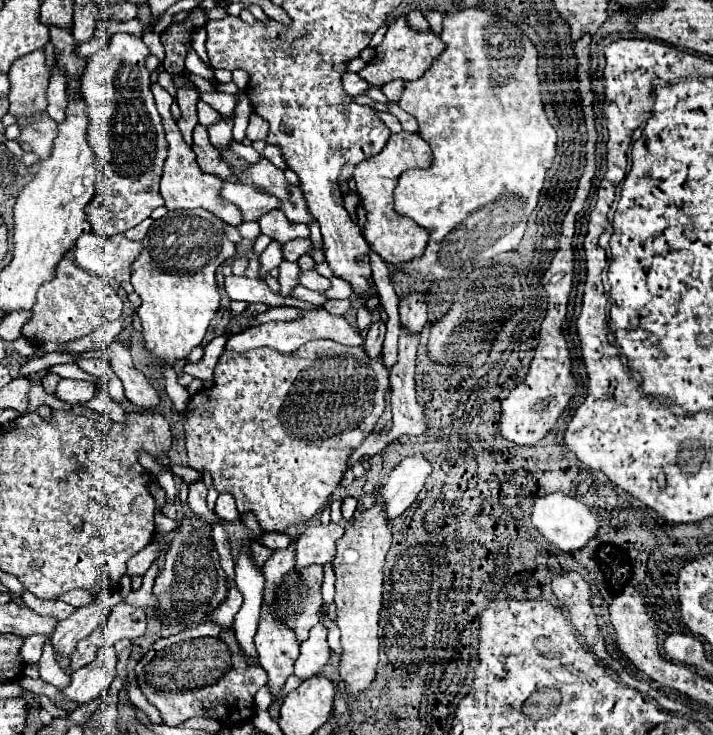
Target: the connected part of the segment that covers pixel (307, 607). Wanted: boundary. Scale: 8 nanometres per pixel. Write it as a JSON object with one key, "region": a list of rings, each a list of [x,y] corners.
{"region":[[[307,566],[303,570],[291,570],[285,574],[281,584],[275,590],[275,604],[273,604],[273,616],[287,624],[293,632],[297,642],[305,642],[309,636],[309,630],[319,622],[319,610],[323,604],[321,598],[321,584],[323,584],[323,566]]]}

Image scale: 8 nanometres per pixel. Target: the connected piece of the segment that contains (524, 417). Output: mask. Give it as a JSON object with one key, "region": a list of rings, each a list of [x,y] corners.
{"region":[[[565,226],[563,236],[559,240],[561,248],[555,252],[549,270],[543,274],[543,284],[549,284],[551,288],[551,300],[547,302],[547,314],[539,334],[539,343],[531,362],[531,370],[525,382],[513,390],[513,398],[503,402],[503,414],[501,420],[497,422],[503,438],[521,446],[535,446],[539,440],[543,440],[549,434],[549,430],[555,426],[559,416],[565,412],[575,394],[575,378],[571,372],[573,360],[563,336],[563,322],[567,318],[567,302],[573,288],[573,270],[575,270],[573,236],[575,236],[575,226]]]}

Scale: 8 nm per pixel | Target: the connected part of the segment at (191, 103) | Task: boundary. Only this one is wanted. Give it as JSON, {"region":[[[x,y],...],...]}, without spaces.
{"region":[[[179,88],[177,104],[181,108],[181,120],[177,124],[187,142],[191,142],[191,134],[197,124],[197,102],[199,100],[201,100],[201,94],[197,88]]]}

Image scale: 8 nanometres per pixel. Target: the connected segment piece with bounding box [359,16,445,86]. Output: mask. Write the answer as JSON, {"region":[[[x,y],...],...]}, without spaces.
{"region":[[[399,16],[389,24],[389,30],[381,46],[377,46],[377,56],[371,60],[369,66],[365,66],[359,72],[359,76],[375,86],[383,86],[385,82],[391,80],[417,80],[443,54],[443,50],[445,50],[445,42],[441,40],[439,34],[435,34],[433,30],[417,32],[415,28],[409,26],[407,16]]]}

